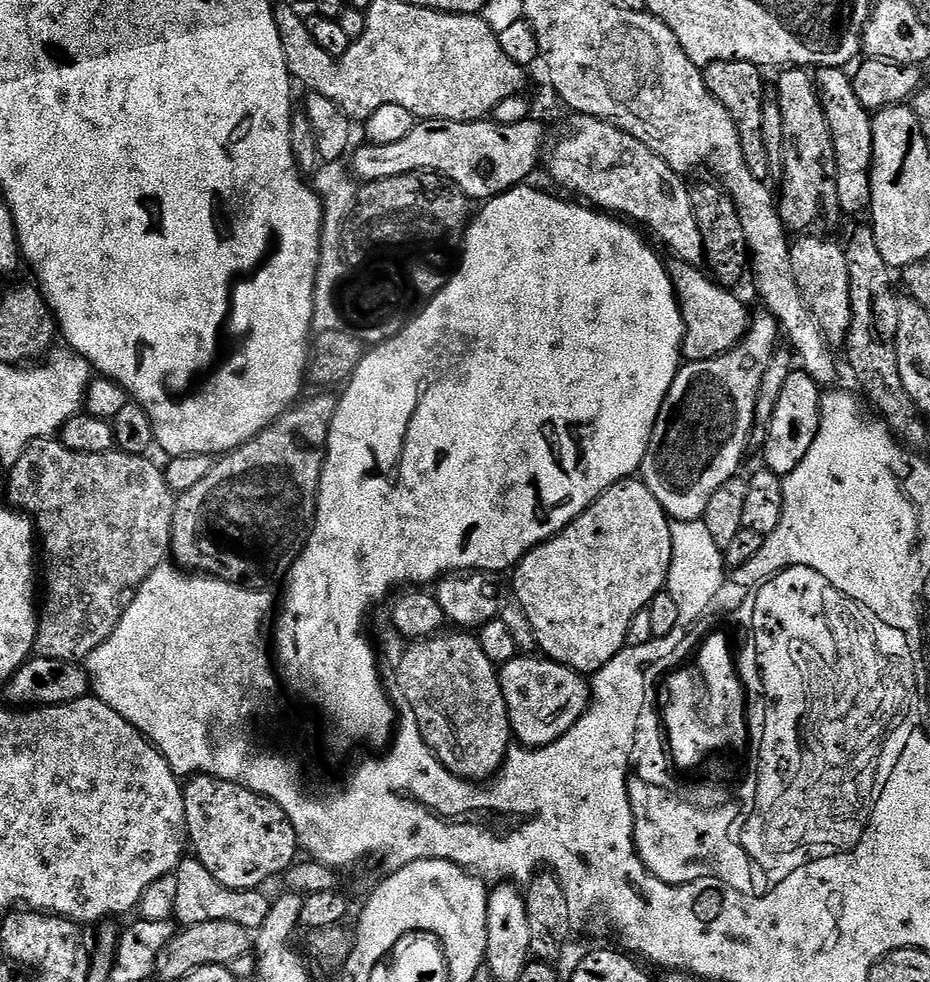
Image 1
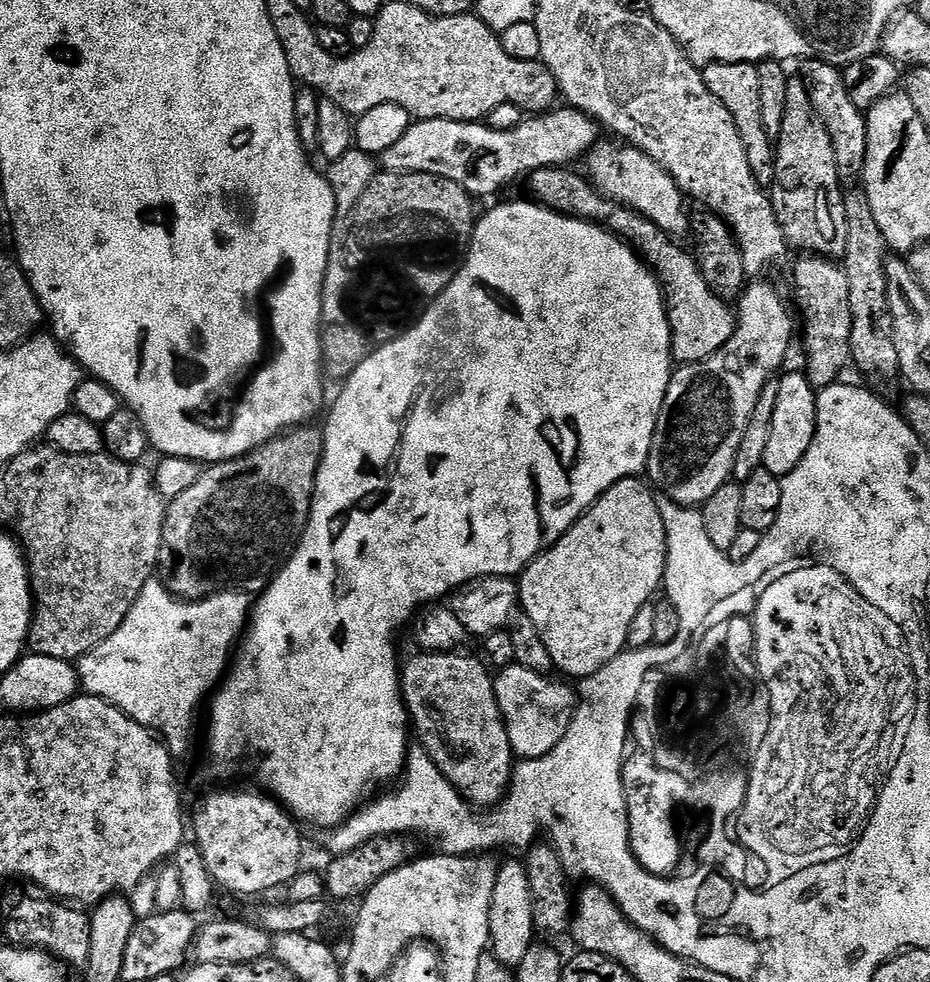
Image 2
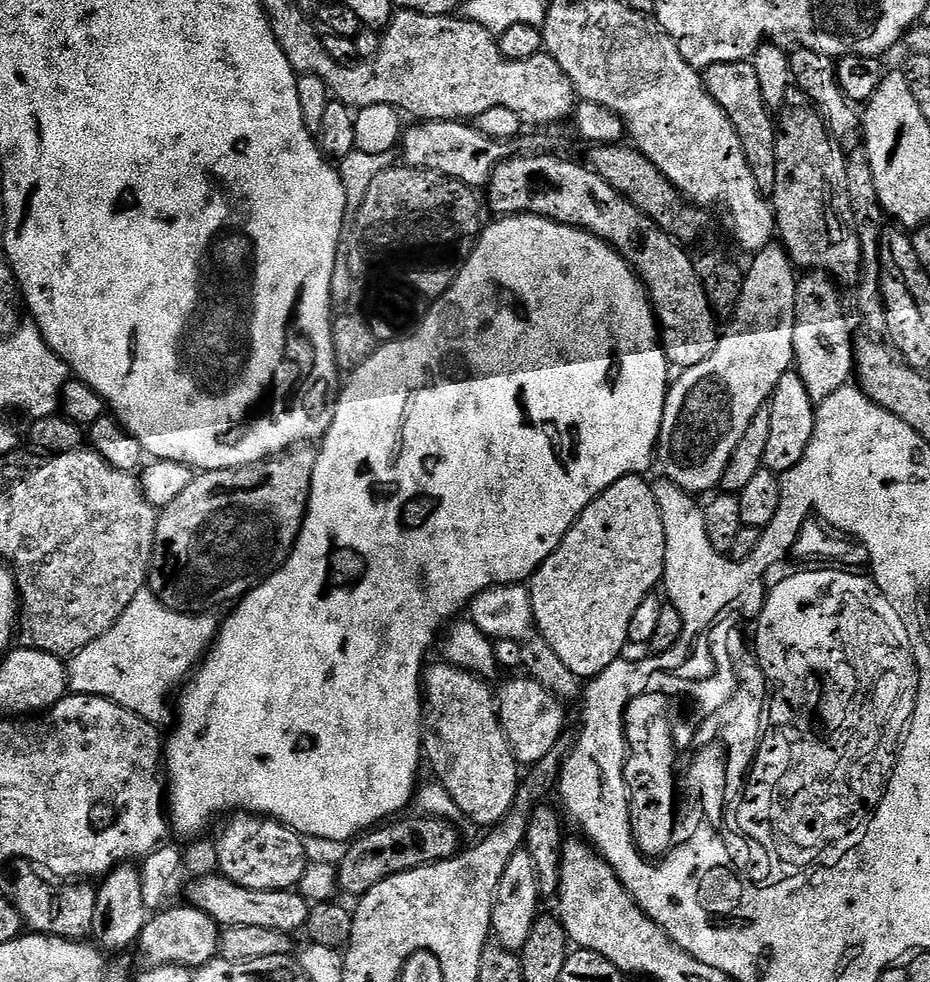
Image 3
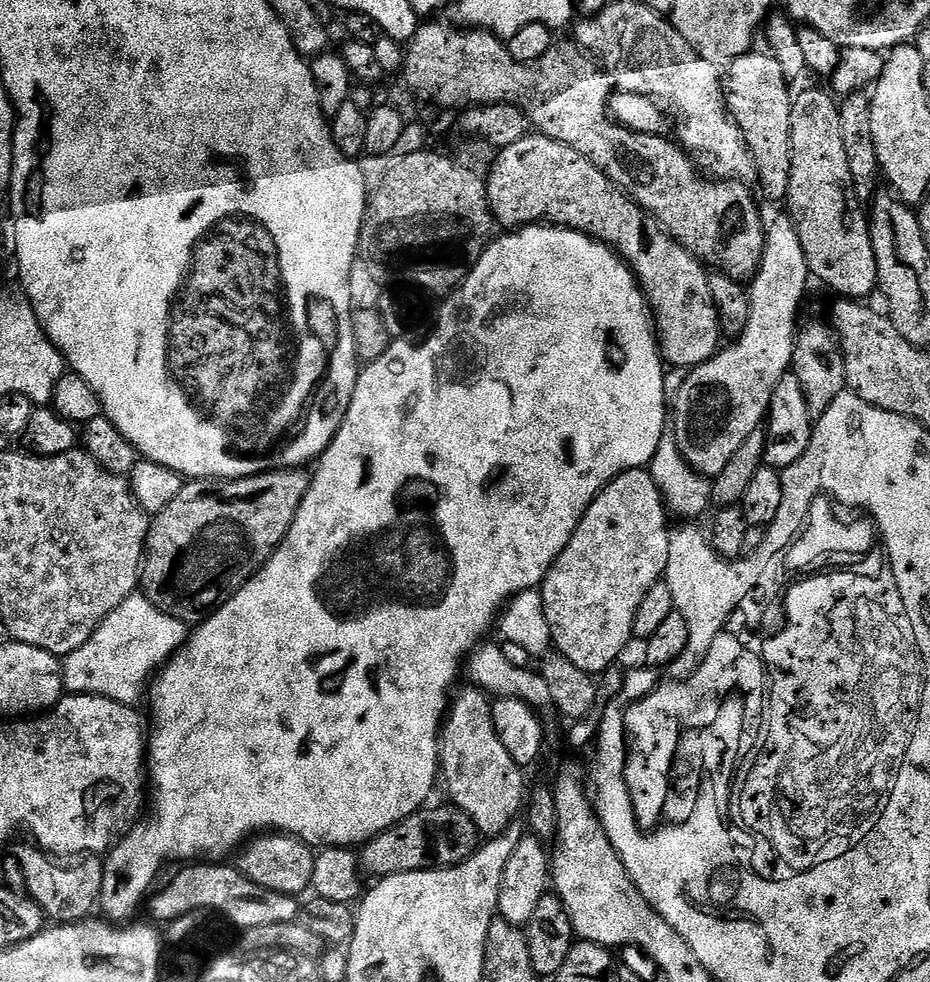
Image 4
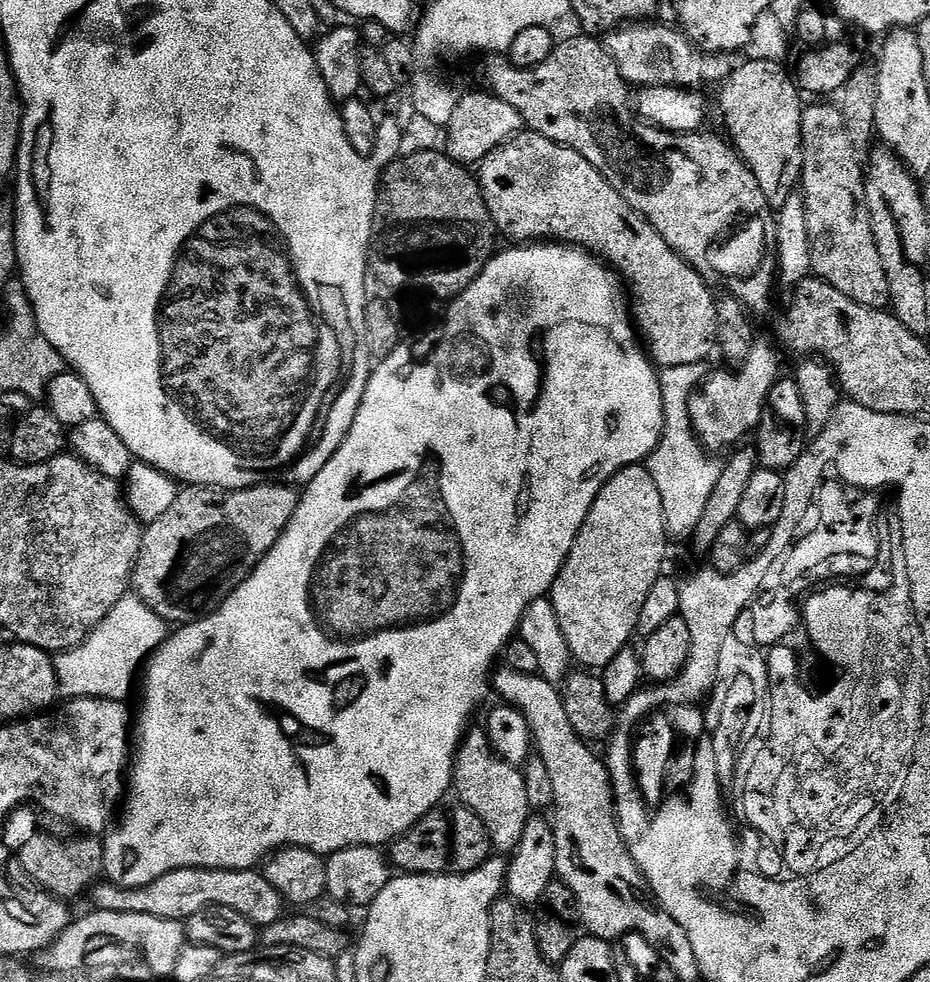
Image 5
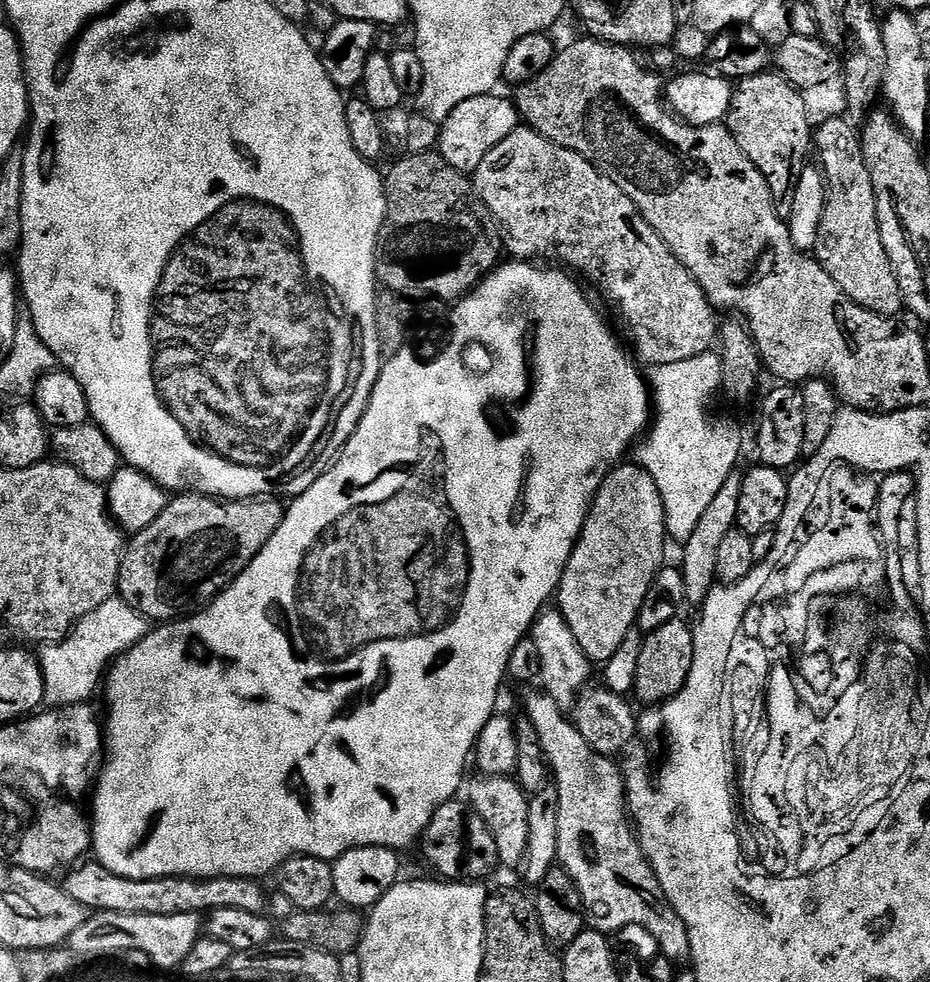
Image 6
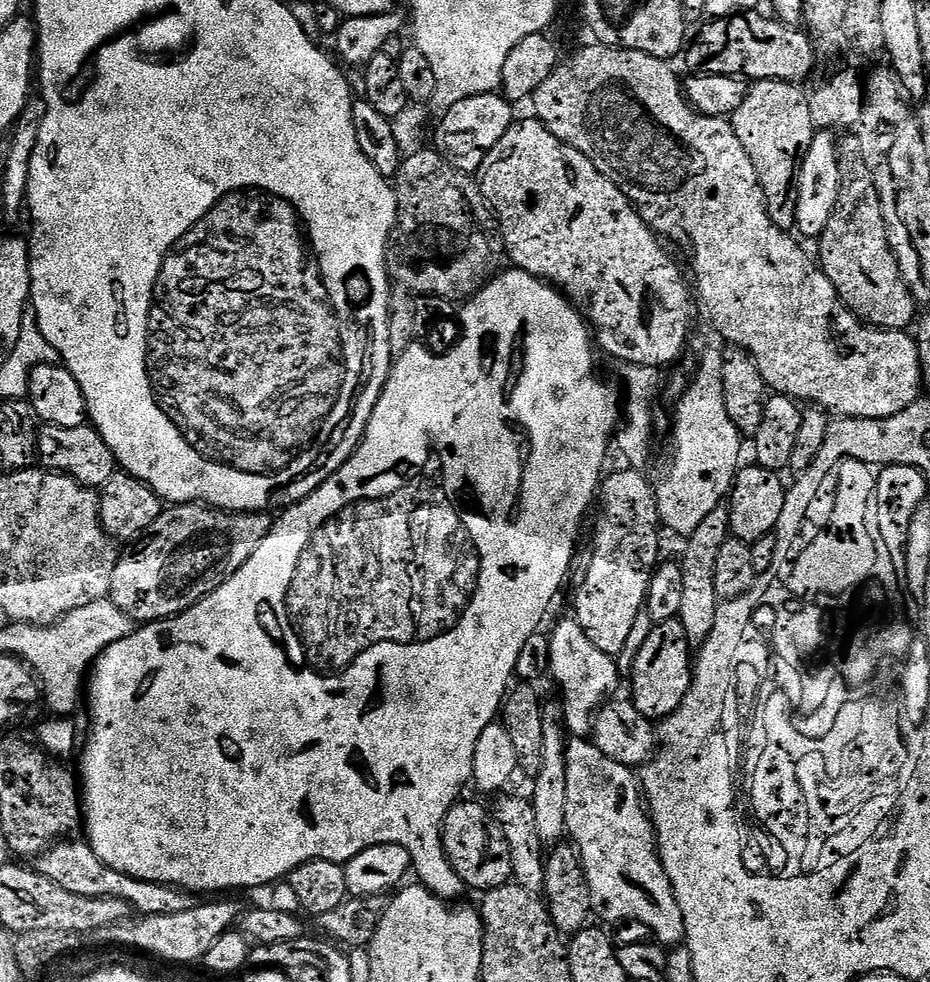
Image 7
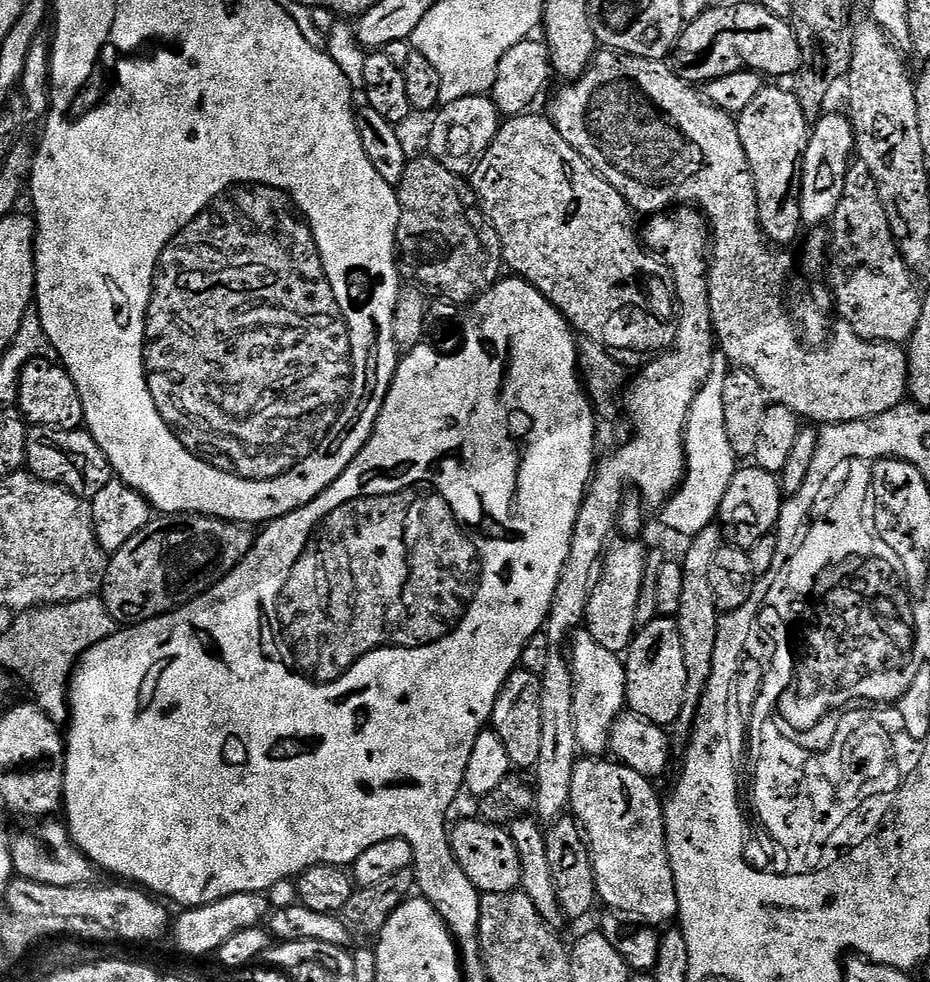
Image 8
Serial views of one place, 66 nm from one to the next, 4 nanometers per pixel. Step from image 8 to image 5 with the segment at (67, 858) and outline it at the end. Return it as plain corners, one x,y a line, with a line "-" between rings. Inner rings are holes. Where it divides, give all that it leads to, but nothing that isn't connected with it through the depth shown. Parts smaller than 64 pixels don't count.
179,868
162,874
162,878
154,878
154,882
141,888
122,888
111,882
97,882
90,889
91,896
91,907
101,912
150,914
154,918
181,922
186,922
204,907
215,904
228,906
261,929
270,926
270,922
278,922
286,912
284,897
274,890
274,886
270,886
270,882
266,882
263,871
250,868

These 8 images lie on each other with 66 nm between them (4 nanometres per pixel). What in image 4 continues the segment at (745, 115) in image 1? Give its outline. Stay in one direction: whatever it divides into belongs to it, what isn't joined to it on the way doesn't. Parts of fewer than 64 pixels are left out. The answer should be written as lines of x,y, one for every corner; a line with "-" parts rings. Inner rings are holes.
759,50
739,56
724,70
724,76
722,72
720,80
724,107
746,142
748,152
752,156
755,175
760,175
760,188
768,200
787,201
792,165
790,114
794,96
793,93
787,92
788,86
784,82
786,70
771,54
764,53
763,56

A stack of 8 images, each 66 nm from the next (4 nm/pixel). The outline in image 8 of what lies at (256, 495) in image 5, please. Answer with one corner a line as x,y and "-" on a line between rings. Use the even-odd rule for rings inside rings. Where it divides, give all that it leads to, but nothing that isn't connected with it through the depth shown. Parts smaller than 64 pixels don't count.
190,512
157,515
149,520
145,528
138,530
138,534
134,534
126,546
111,553
108,568
104,571
102,589
106,610
112,615
113,621
124,626
140,624
144,620
172,612
198,598
223,576
233,572
240,561
246,558
253,543
253,529
236,524
233,520
219,520
213,516
198,516

